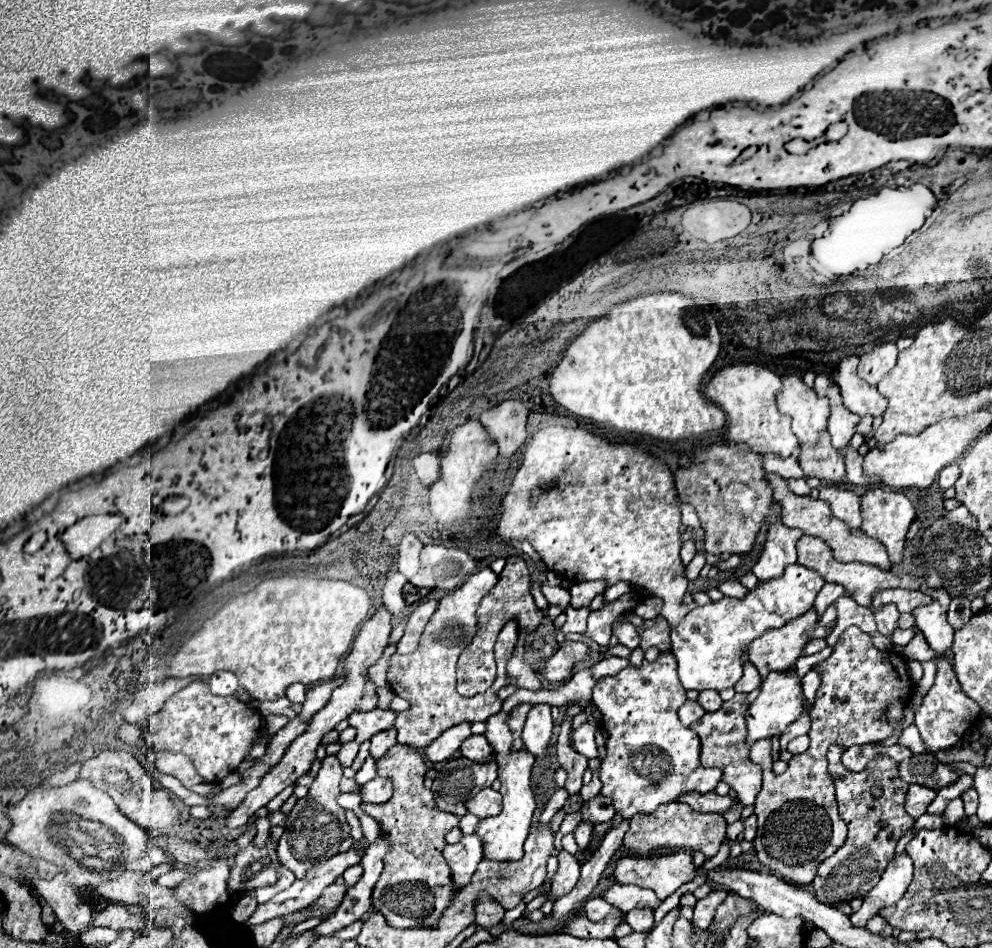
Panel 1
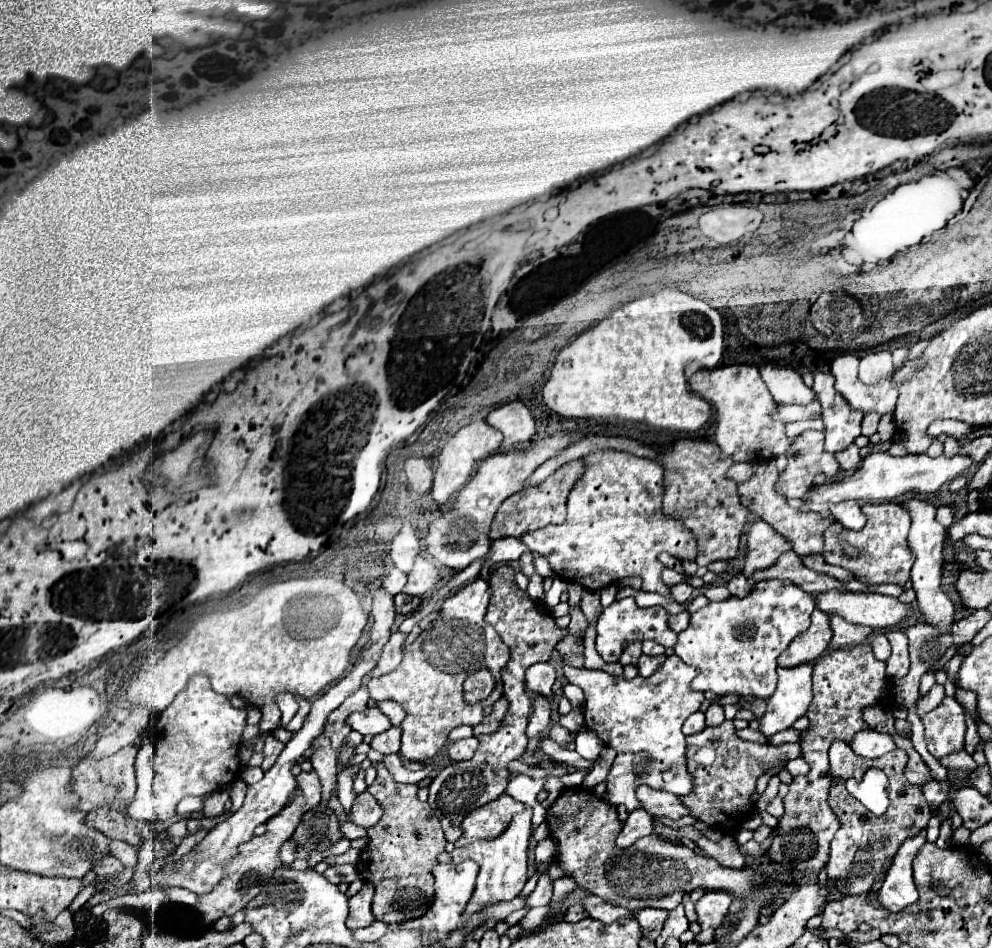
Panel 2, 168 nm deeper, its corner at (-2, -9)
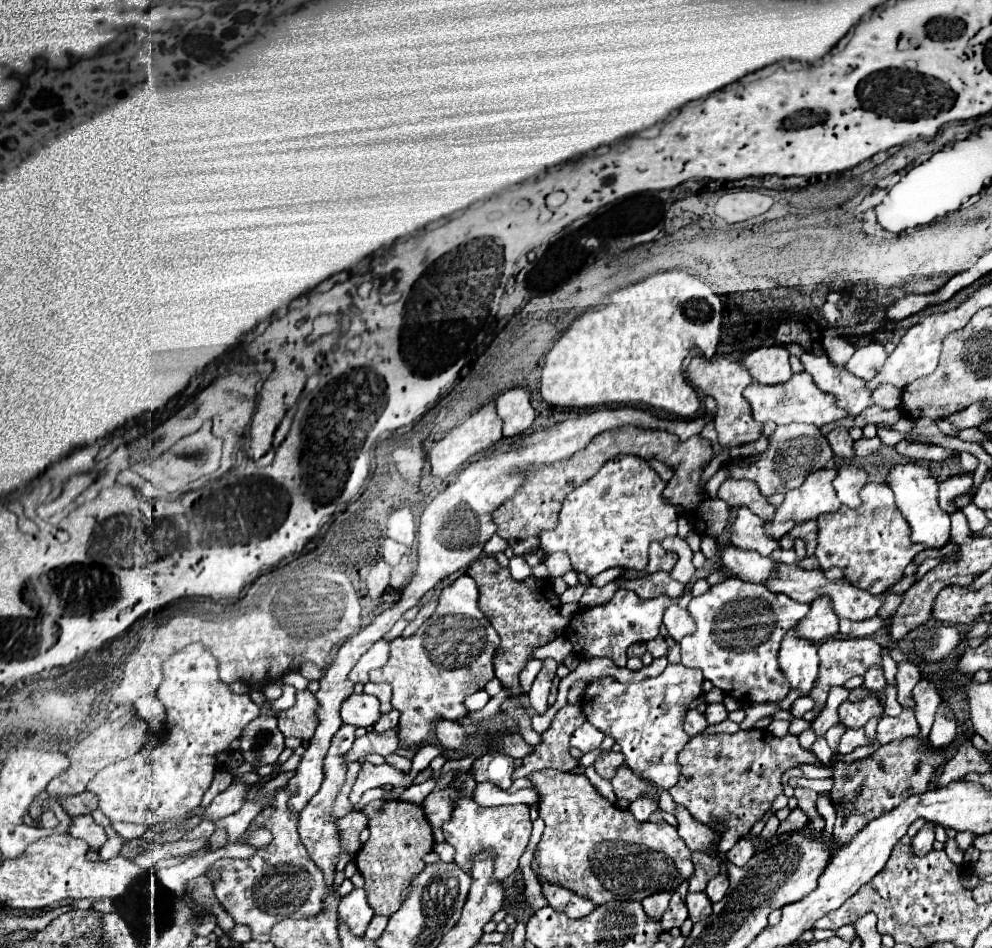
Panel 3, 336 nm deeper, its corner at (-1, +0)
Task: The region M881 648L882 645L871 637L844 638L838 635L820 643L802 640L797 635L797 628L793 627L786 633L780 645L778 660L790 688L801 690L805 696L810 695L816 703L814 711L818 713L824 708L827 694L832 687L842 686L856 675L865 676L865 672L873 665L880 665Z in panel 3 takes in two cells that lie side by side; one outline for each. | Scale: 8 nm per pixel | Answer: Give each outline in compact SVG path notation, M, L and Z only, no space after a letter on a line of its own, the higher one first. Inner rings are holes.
M793 627L780 645L778 660L790 688L809 695L818 677L818 643L802 640L797 635L797 628Z
M834 636L818 643L818 656L820 665L818 667L818 677L814 682L814 687L810 691L810 697L814 701L814 711L820 712L824 708L827 694L832 687L842 686L845 681L848 681L856 675L865 676L869 668L873 665L880 665L881 663L881 648L882 645L877 643L875 639L868 638L844 638L841 636Z

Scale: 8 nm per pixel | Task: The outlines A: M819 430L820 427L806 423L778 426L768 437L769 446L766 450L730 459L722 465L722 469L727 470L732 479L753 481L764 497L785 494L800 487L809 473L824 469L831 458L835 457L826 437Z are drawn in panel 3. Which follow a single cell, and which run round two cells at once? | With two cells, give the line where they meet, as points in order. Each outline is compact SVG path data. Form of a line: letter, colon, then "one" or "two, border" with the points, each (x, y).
A: one

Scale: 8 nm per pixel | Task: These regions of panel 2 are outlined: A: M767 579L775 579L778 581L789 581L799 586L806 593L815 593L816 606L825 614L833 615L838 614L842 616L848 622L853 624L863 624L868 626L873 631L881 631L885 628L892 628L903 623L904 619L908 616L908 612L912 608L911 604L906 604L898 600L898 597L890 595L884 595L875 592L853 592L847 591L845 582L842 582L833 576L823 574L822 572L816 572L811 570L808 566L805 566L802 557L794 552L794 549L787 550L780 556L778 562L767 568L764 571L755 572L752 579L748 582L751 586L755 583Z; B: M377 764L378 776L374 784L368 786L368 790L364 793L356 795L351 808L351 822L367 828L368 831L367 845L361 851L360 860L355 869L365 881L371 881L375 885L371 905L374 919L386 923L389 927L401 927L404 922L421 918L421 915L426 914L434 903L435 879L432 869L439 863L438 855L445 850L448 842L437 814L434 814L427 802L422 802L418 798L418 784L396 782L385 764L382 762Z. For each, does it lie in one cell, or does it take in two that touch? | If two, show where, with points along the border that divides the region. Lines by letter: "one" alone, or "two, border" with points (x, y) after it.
A: two, border (847, 591), (830, 589), (825, 592), (815, 593)
B: two, border (368, 790), (381, 806), (382, 814), (376, 823), (367, 828)

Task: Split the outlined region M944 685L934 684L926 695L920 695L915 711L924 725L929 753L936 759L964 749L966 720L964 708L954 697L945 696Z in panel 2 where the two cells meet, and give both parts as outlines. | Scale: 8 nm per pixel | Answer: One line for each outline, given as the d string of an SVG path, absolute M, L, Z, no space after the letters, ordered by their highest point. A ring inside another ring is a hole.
M934 684L931 690L926 695L920 695L915 705L916 713L922 718L924 714L934 710L942 703L945 696L944 685Z
M946 696L934 710L921 718L929 753L936 759L964 749L966 720L964 708L954 697Z

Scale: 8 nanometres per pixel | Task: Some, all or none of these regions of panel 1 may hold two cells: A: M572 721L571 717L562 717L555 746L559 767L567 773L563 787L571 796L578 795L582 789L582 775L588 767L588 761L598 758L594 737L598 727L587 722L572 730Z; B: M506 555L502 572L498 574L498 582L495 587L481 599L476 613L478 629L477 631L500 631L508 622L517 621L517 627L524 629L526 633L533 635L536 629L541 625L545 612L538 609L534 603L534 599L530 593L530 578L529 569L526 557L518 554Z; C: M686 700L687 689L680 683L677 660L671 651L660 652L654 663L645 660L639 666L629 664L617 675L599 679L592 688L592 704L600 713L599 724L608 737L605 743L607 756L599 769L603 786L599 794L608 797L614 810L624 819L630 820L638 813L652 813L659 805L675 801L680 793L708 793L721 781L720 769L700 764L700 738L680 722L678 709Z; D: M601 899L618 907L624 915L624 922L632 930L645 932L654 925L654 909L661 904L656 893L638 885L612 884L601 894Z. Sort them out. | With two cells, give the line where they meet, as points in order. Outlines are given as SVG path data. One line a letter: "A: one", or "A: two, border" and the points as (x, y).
A: two, border (573, 730), (570, 733), (570, 744), (589, 759)
B: one
C: one
D: two, border (653, 910), (649, 907), (636, 907), (623, 914)

